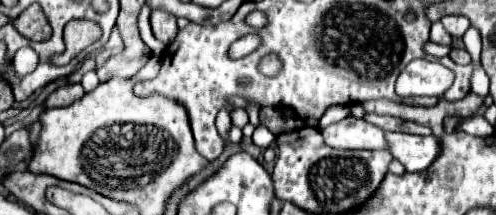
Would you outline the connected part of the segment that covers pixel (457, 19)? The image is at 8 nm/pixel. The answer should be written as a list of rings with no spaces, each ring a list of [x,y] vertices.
[[[443,16],[441,18],[441,24],[445,26],[445,30],[451,36],[461,38],[465,34],[465,30],[469,28],[469,18],[465,18],[465,16]]]

